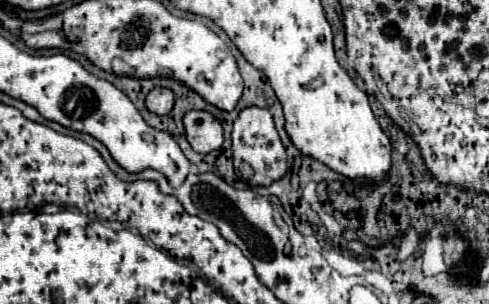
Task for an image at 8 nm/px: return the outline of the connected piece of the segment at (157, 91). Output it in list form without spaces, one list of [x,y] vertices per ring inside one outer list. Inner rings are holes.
[[[153,88],[145,100],[145,106],[157,116],[167,116],[173,108],[173,92],[169,88]]]

